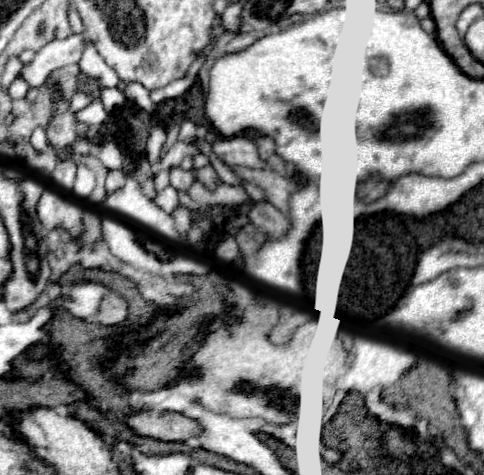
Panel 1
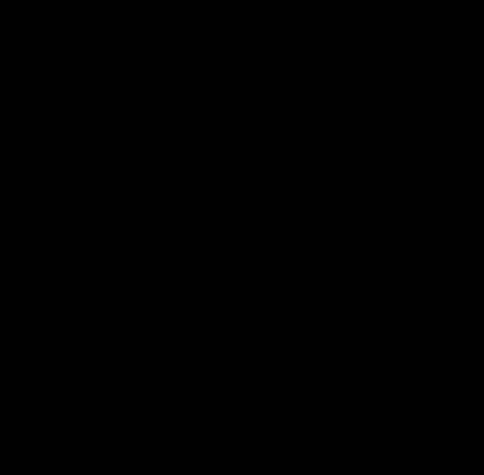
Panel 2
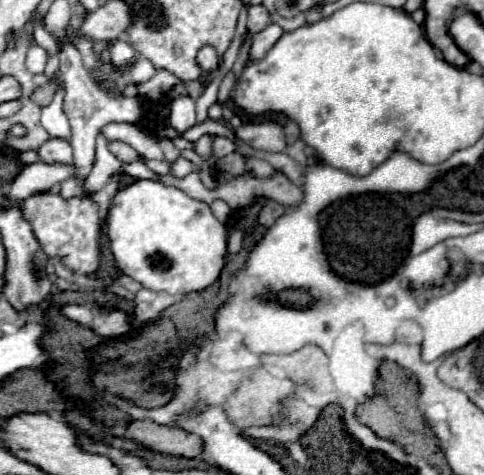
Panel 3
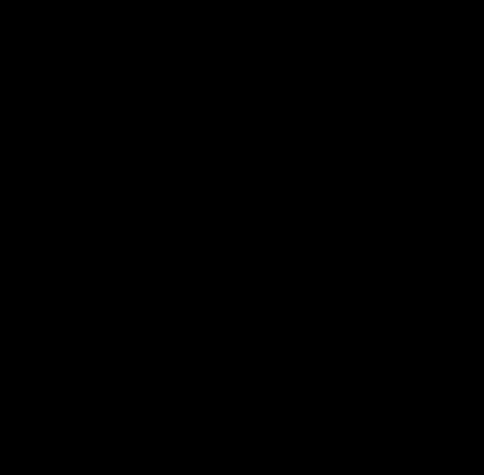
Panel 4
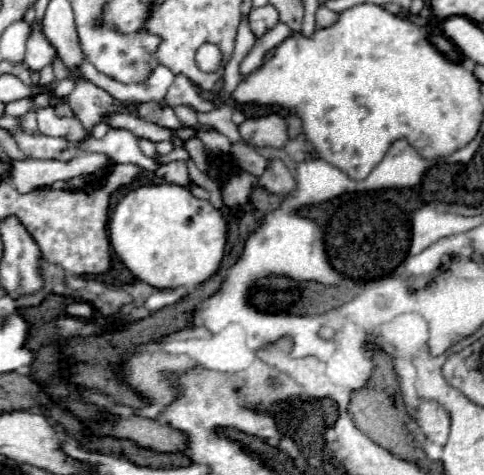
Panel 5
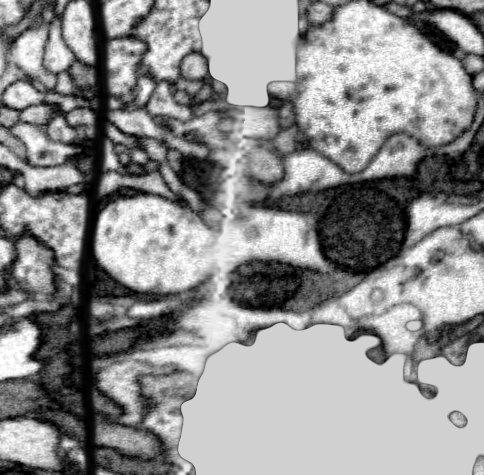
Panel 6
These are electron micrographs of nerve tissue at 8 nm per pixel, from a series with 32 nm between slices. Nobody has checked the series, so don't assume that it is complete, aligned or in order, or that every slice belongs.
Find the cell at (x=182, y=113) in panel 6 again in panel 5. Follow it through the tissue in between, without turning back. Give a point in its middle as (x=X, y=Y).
(x=182, y=92)

